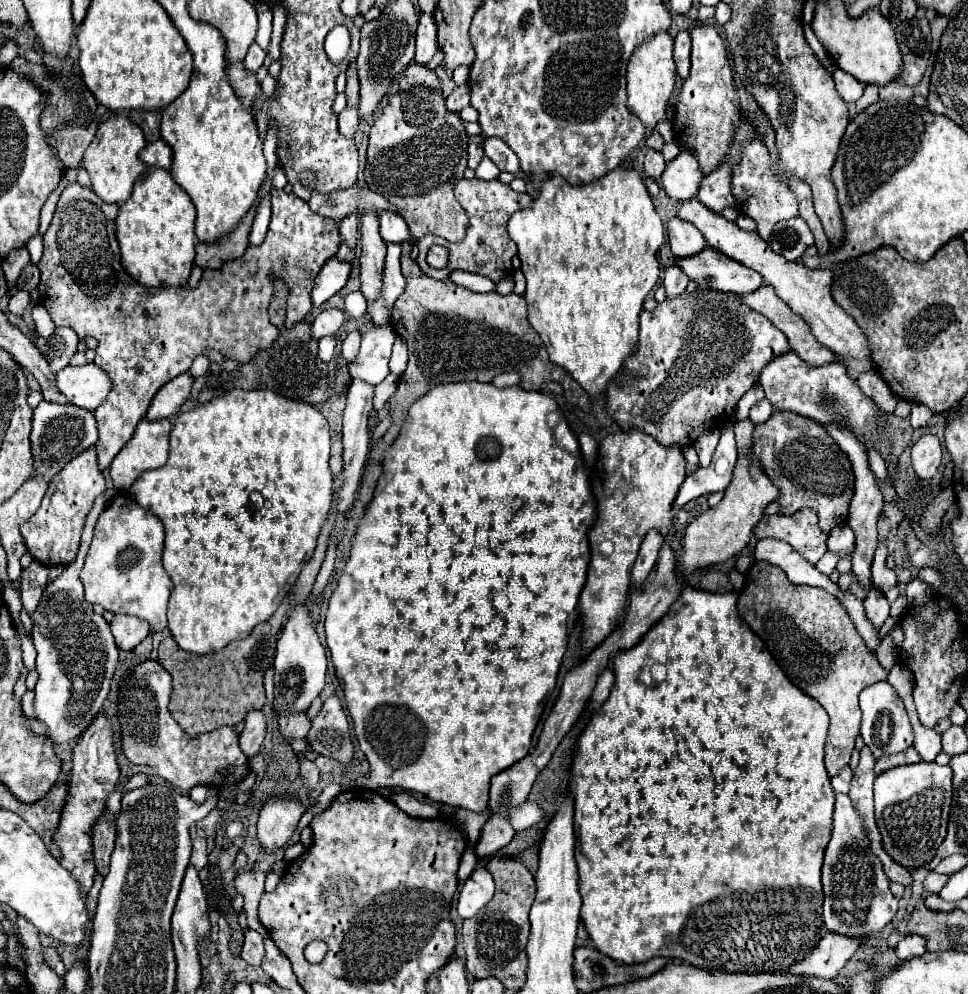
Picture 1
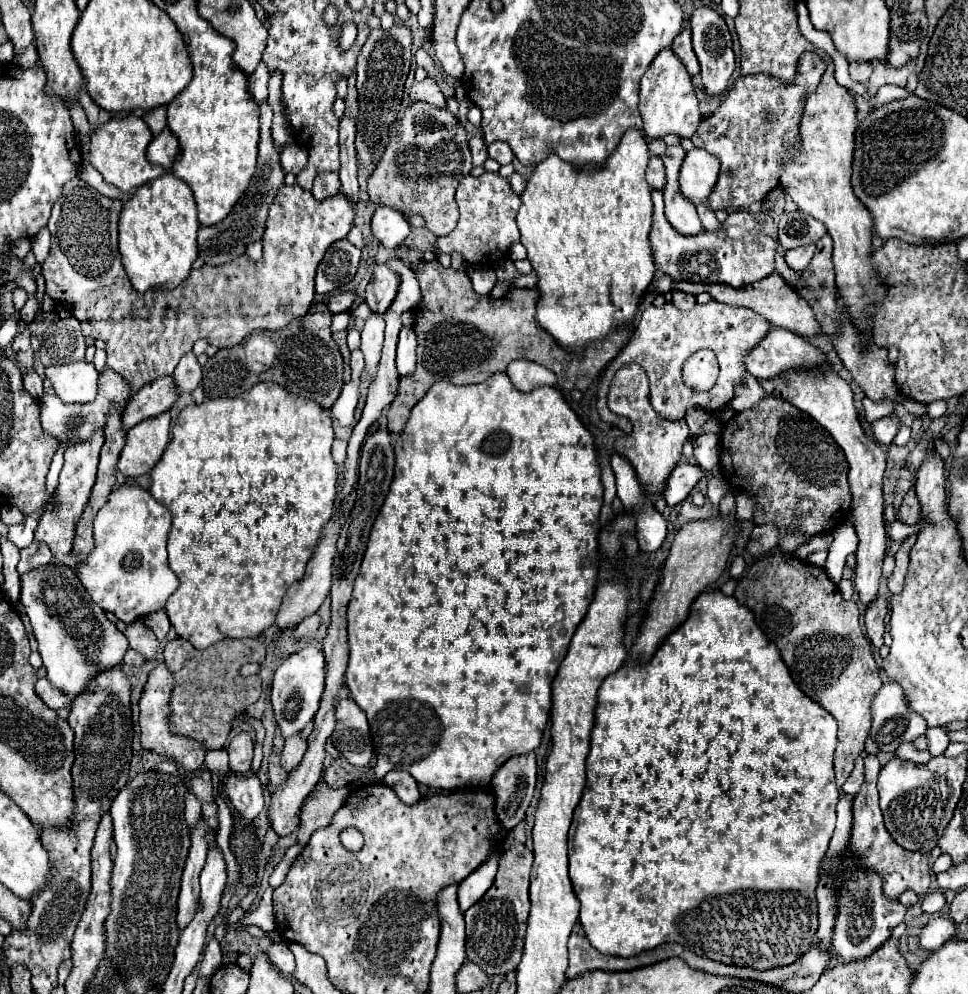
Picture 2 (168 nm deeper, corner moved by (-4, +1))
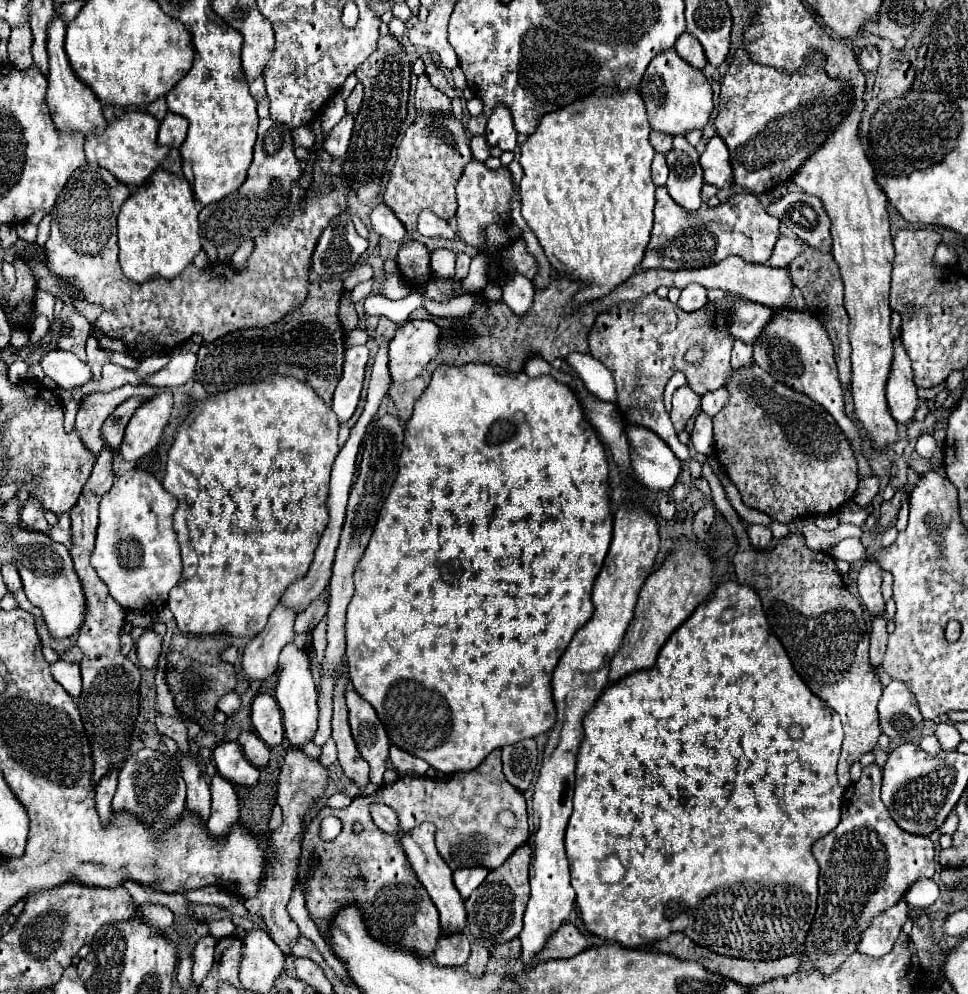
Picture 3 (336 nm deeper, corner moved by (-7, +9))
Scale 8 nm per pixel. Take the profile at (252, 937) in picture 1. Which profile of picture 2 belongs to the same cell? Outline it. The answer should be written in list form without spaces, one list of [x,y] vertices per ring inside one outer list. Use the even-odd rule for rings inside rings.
[[[272,942],[272,944],[268,946],[268,950],[266,950],[266,956],[268,956],[268,960],[270,960],[274,966],[278,966],[278,970],[280,970],[286,978],[292,976],[294,956],[292,956],[292,952],[288,950],[288,944],[284,944],[284,942]]]

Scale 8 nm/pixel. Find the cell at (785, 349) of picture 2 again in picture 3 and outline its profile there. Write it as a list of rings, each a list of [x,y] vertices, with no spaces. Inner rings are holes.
[[[735,298],[729,310],[729,318],[731,334],[751,344],[757,340],[757,334],[761,334],[761,326],[765,326],[765,322],[771,318],[771,308],[761,306],[757,302],[749,302],[745,298]]]

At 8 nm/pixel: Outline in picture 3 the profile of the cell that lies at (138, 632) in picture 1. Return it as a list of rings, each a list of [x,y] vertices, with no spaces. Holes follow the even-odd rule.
[[[147,630],[137,640],[137,658],[143,668],[157,668],[159,656],[161,656],[161,638],[153,630]]]

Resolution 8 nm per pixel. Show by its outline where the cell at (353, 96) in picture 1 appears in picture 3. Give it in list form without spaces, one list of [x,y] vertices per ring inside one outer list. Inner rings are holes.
[[[357,82],[357,86],[353,88],[351,96],[345,100],[345,102],[347,102],[347,112],[349,112],[349,114],[357,116],[357,112],[359,112],[359,106],[361,106],[361,98],[363,98],[363,86]]]

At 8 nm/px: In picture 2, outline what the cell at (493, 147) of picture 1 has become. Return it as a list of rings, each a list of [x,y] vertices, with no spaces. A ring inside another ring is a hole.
[[[506,142],[488,144],[488,154],[498,164],[512,164],[512,160],[514,160],[514,152],[512,152],[512,148]]]

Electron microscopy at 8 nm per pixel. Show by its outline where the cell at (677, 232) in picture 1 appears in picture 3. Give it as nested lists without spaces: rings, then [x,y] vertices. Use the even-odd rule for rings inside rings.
[[[683,136],[673,138],[673,148],[667,154],[667,166],[667,190],[671,198],[685,210],[697,210],[701,206],[699,192],[703,186],[703,170],[697,150]]]

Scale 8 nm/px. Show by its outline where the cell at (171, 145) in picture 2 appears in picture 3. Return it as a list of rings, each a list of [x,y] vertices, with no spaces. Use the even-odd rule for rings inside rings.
[[[167,112],[165,120],[161,122],[157,142],[165,144],[165,146],[171,146],[171,148],[179,148],[183,144],[185,136],[187,136],[187,120],[179,114]]]

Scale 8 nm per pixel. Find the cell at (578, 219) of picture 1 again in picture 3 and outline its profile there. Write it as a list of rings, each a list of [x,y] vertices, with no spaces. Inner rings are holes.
[[[597,88],[593,92],[589,92],[585,98],[577,98],[575,102],[567,104],[565,108],[553,110],[549,114],[545,114],[537,126],[537,130],[521,144],[521,166],[525,170],[525,176],[521,180],[521,214],[527,220],[527,224],[531,226],[531,230],[535,232],[535,236],[539,238],[541,248],[545,250],[545,256],[549,260],[549,264],[563,274],[569,272],[571,280],[581,280],[587,286],[583,290],[577,292],[575,296],[575,304],[585,304],[589,300],[601,298],[605,294],[609,294],[613,288],[617,288],[621,282],[625,282],[633,272],[635,266],[641,264],[641,258],[645,254],[645,246],[649,244],[649,234],[651,234],[651,226],[653,226],[653,204],[655,204],[655,184],[651,182],[651,160],[655,156],[653,146],[649,146],[649,122],[647,122],[647,112],[645,112],[645,104],[639,96],[637,90],[629,88],[629,90],[613,90],[613,88]]]

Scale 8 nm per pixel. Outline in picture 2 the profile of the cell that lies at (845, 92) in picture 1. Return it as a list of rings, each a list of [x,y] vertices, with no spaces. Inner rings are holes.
[[[860,62],[860,64],[850,66],[850,78],[852,78],[854,82],[866,84],[868,78],[870,78],[870,74],[872,74],[872,66],[866,66],[866,62]]]

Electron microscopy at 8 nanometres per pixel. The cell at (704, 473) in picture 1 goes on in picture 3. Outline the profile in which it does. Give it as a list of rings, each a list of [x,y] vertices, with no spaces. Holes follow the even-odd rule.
[[[625,424],[625,434],[629,438],[629,456],[635,478],[651,490],[669,490],[681,472],[679,458],[645,426]]]

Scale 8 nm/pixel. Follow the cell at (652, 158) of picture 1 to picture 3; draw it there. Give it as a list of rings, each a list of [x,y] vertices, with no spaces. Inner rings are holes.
[[[655,154],[653,158],[653,184],[655,186],[665,186],[667,182],[667,164],[665,164],[665,156],[663,154]]]

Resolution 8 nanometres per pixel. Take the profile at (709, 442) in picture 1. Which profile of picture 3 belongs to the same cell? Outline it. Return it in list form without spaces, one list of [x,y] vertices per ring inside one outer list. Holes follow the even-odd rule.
[[[701,412],[695,418],[695,426],[693,426],[693,432],[691,432],[691,442],[693,442],[697,452],[701,452],[705,456],[711,456],[711,452],[713,452],[713,426],[711,426],[711,418],[705,412]]]

